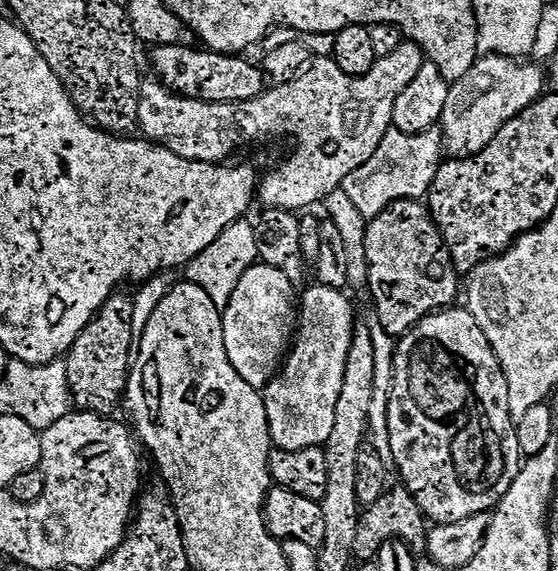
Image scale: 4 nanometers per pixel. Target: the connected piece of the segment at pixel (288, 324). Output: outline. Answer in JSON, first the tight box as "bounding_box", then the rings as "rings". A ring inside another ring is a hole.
{"bounding_box":[222,264,298,391],"rings":[[[255,264],[238,281],[234,292],[227,299],[222,310],[224,319],[224,339],[226,340],[226,356],[230,356],[230,364],[234,364],[234,372],[246,380],[255,390],[263,391],[272,383],[285,361],[286,355],[294,341],[298,325],[298,290],[292,281],[278,268],[270,268],[263,264]]]}

